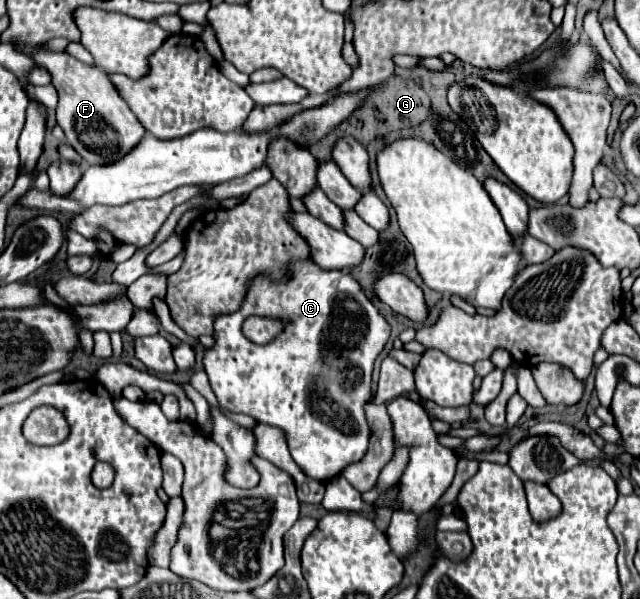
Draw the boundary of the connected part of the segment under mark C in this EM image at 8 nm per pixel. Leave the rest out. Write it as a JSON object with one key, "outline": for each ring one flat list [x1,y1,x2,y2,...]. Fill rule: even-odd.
{"outline":[[295,262,291,280,281,284,255,278,245,302,233,314,223,314,215,322,215,346,205,352,203,364,211,388,219,404,231,412,249,414,259,422,279,426,287,434,293,460,305,476,329,482,339,476,349,462,363,460,371,428,365,418,365,404,371,402,371,372,377,354,389,338,389,324,367,300,361,286,349,272,321,270,311,262],[247,316,285,316,285,330,269,344,259,346,241,334,241,324]]}

